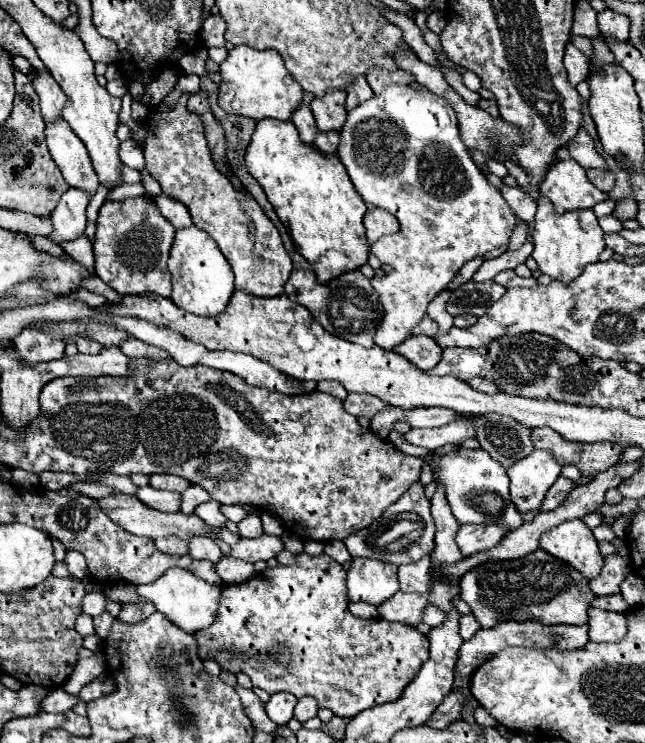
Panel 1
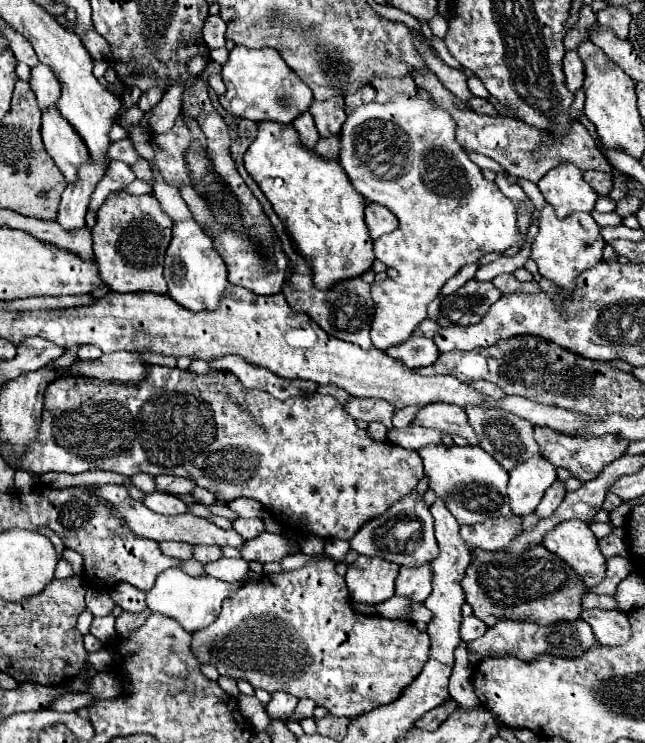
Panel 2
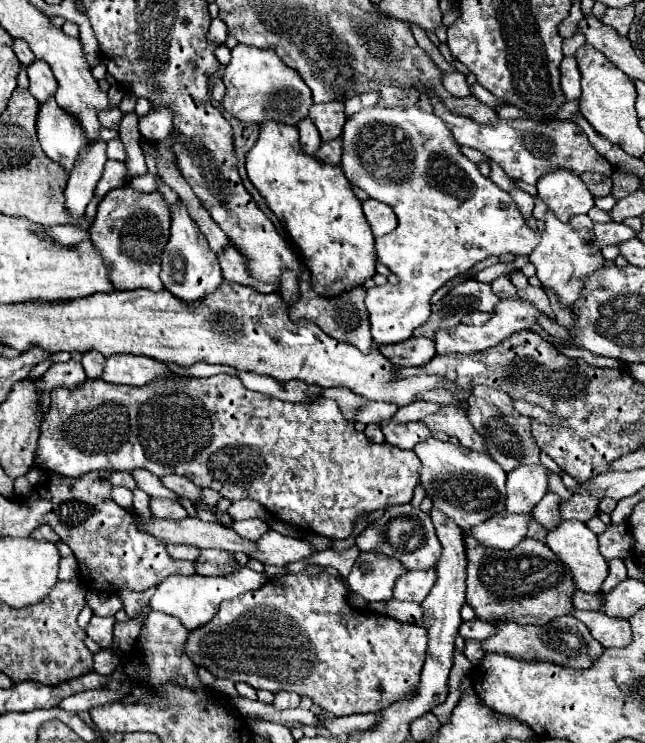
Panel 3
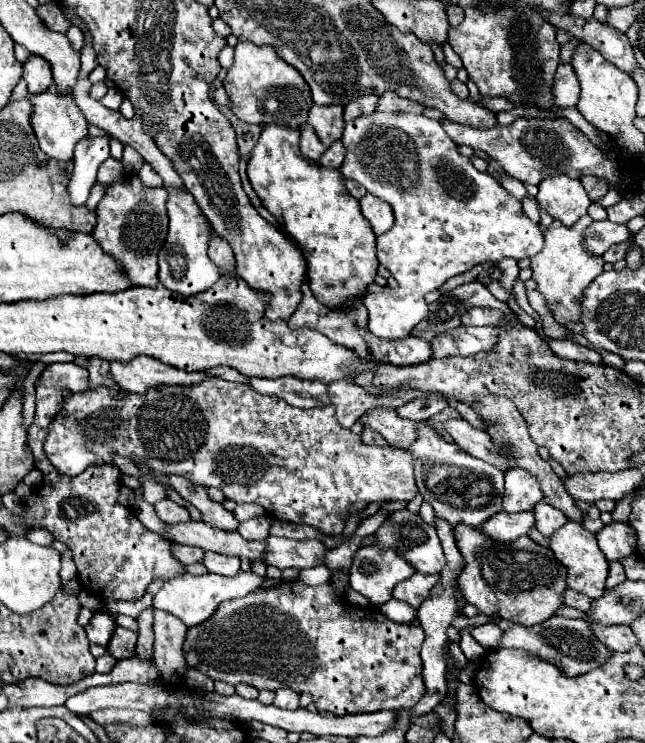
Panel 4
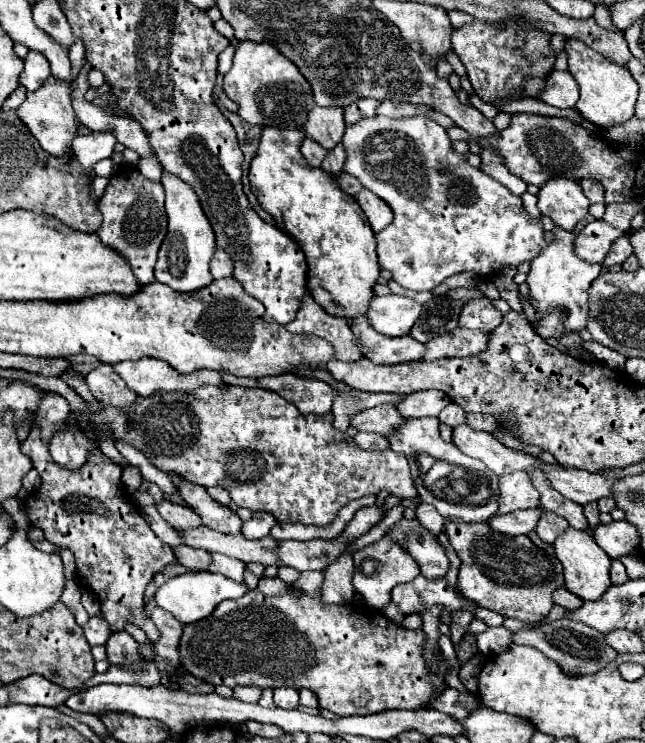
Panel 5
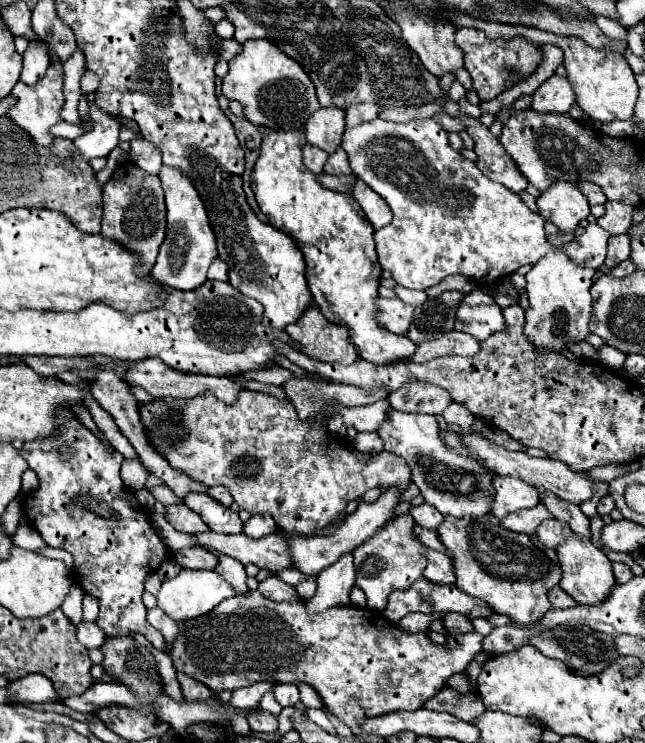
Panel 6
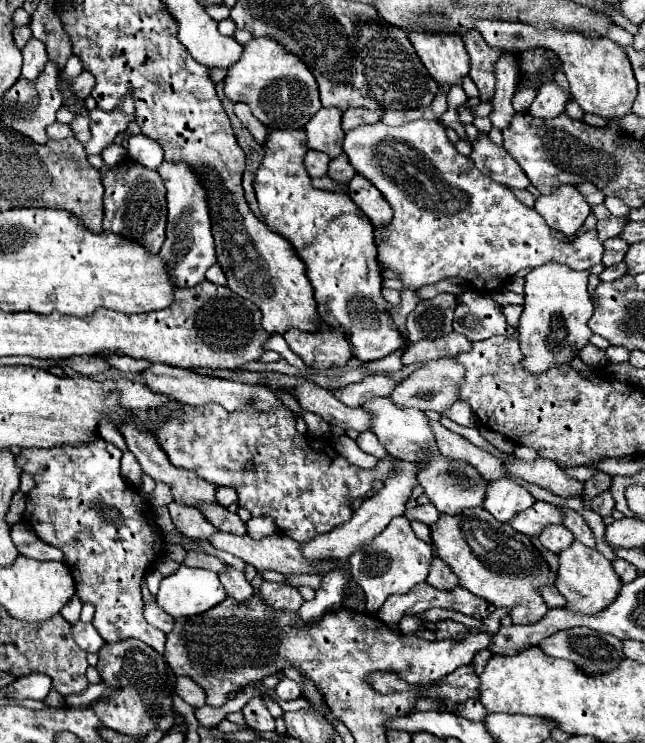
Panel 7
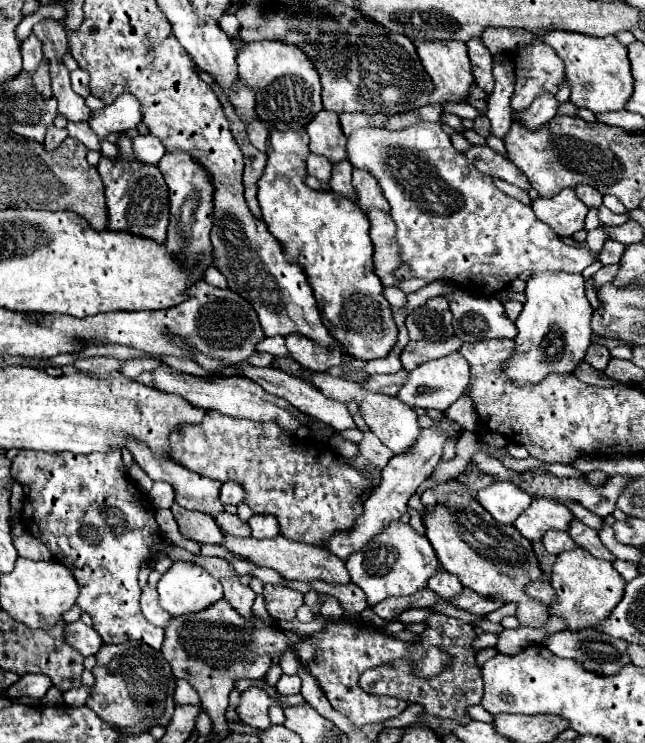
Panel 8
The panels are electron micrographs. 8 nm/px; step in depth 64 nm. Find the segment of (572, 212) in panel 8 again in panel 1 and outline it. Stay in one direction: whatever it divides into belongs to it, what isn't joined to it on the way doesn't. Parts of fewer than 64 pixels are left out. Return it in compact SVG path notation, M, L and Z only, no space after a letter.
M574 160L556 162L540 184L540 194L552 200L558 214L578 208L592 208L594 204L609 198L608 193L600 192L586 178L586 170Z

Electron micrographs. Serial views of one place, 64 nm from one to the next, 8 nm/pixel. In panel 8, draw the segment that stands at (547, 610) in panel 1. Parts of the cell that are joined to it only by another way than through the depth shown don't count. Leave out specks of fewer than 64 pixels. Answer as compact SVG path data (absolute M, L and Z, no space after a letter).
M450 496L448 508L436 506L430 516L424 516L424 524L426 538L434 546L440 564L450 574L456 574L462 586L480 596L490 596L504 604L516 604L516 618L522 626L542 626L546 622L546 606L524 592L530 582L544 580L544 572L532 552L532 542L514 526L496 522L490 512L468 496Z

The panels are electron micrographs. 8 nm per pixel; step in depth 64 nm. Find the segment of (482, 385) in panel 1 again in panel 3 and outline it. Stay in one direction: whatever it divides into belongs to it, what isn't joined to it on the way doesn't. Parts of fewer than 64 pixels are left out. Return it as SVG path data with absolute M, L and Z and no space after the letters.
M476 386L474 388L474 398L476 400L482 400L482 402L490 402L492 408L494 408L494 416L492 412L486 410L484 418L486 420L480 420L480 422L472 422L474 430L484 436L484 442L486 442L486 450L488 454L506 470L514 470L516 466L520 464L540 464L538 460L538 454L540 454L540 448L536 444L536 440L532 438L532 432L530 432L530 418L524 418L522 414L518 414L514 408L512 408L512 398L498 390L498 388L490 388L490 386Z

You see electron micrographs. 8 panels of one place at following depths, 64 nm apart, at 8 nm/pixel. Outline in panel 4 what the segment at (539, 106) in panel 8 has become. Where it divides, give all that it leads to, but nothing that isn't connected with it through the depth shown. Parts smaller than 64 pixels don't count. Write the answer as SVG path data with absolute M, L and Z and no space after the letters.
M560 64L556 70L556 78L554 78L554 102L560 108L566 106L576 106L578 96L580 96L580 84L576 80L576 72L570 64Z

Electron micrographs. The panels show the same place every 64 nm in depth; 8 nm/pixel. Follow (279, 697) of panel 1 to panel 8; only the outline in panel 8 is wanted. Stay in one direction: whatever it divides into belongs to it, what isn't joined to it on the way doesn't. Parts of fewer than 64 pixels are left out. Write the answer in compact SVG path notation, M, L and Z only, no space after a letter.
M282 674L282 678L276 684L276 690L280 696L292 696L300 692L300 678L298 676L286 676Z

